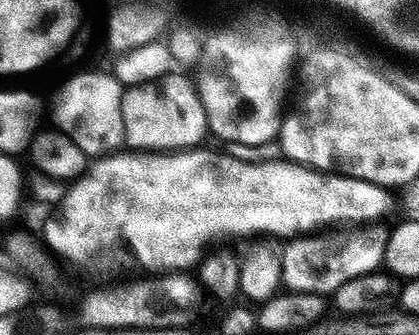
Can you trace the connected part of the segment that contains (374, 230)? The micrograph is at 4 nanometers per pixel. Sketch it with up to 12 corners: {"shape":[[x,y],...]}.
{"shape":[[388,227],[288,237],[283,286],[334,295],[383,266]]}

